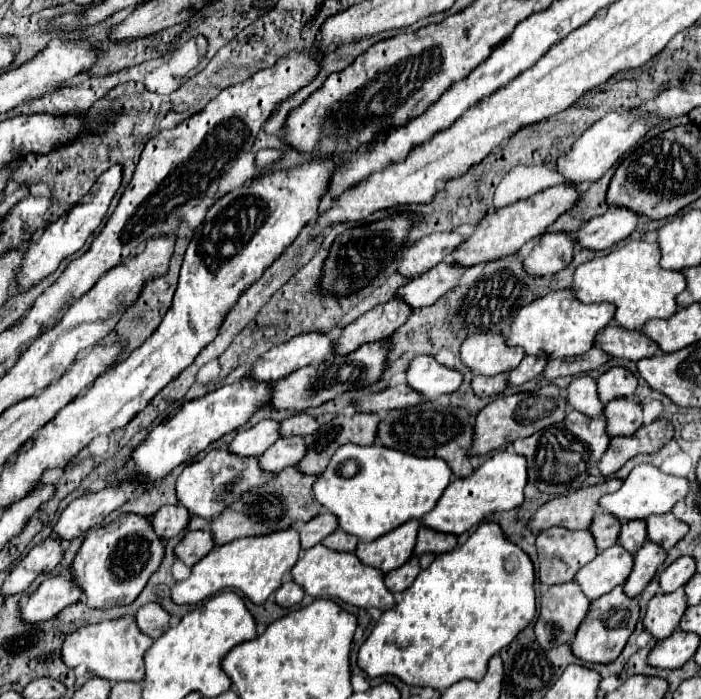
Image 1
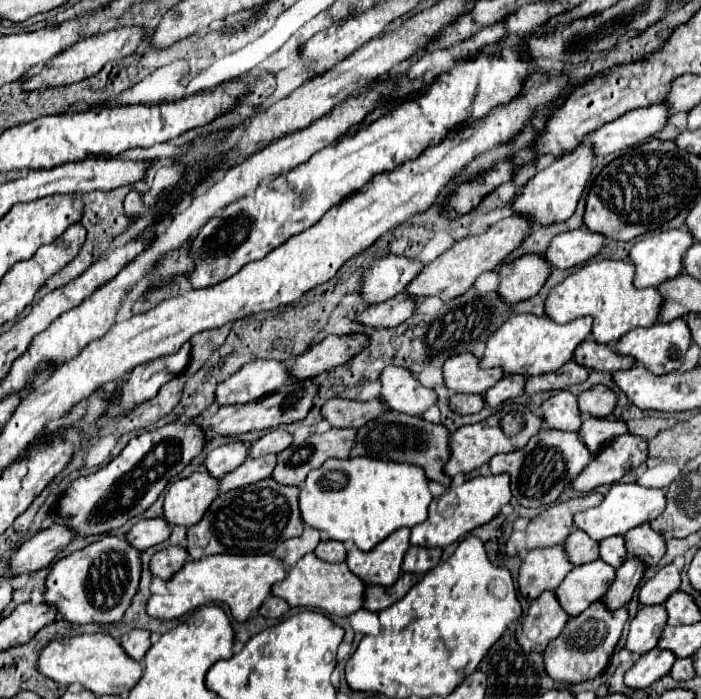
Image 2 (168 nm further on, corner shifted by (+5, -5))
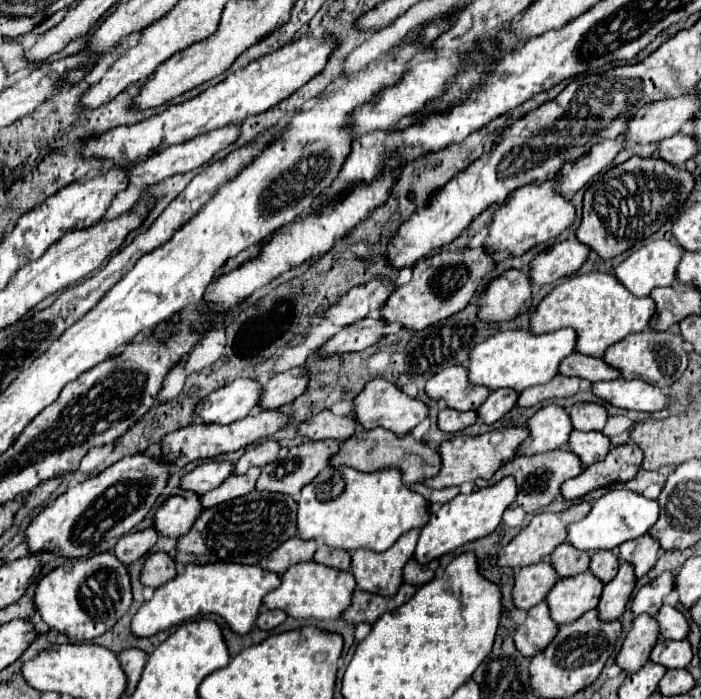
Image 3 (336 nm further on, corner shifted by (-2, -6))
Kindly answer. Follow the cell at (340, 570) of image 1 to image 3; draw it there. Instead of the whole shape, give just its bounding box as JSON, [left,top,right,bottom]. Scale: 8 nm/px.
[263,560,355,620]

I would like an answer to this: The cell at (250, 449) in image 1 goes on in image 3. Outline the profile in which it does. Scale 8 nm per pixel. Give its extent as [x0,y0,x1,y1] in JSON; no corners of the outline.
[181,460,233,494]

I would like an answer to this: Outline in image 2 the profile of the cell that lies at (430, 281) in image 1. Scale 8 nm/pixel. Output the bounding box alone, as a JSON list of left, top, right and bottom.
[356,293,416,329]

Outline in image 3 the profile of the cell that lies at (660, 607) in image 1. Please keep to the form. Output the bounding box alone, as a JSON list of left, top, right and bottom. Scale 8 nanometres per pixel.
[617,614,659,674]

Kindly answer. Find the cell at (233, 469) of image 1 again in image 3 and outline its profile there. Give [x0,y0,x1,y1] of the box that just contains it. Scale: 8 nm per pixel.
[155,492,203,538]

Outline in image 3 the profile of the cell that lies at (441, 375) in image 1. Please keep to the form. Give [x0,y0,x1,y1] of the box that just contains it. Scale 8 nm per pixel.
[355,378,429,436]

